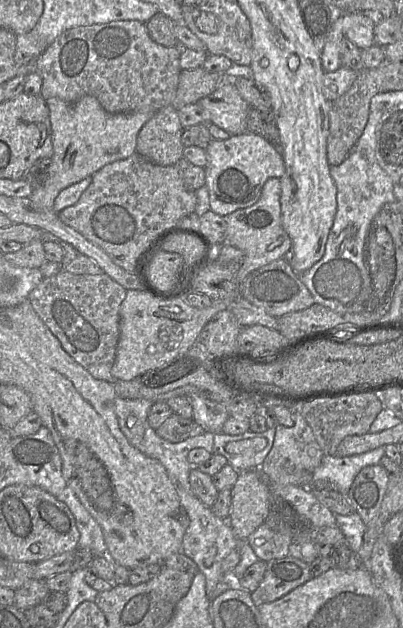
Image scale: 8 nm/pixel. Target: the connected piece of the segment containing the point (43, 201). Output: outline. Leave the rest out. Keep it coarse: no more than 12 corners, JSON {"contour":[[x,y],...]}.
{"contour":[[96,97],[46,102],[49,179],[29,197],[60,191],[136,152],[154,114],[109,113]]}

